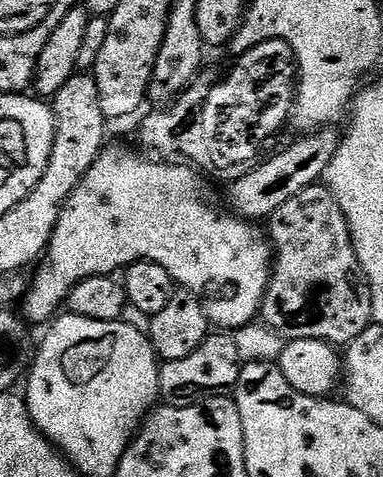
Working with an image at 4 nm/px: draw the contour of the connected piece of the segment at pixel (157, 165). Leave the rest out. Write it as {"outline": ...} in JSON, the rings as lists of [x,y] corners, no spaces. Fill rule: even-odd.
{"outline":[[[108,144],[77,183],[63,204],[47,252],[38,262],[35,278],[30,278],[23,295],[21,313],[32,326],[50,322],[66,302],[67,292],[77,283],[93,275],[118,274],[135,261],[161,263],[180,290],[191,293],[203,304],[208,322],[220,330],[240,329],[260,316],[273,268],[273,246],[268,234],[264,230],[262,233],[254,220],[244,219],[226,208],[223,210],[214,187],[198,168],[187,163],[166,165],[163,162],[166,160],[155,160],[159,161],[150,161]]]}

